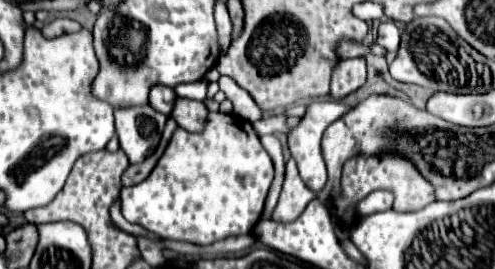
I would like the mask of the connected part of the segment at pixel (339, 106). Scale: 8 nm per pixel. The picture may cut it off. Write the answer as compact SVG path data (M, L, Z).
M323 101L323 103L311 103L307 107L307 113L305 117L301 119L301 123L291 131L289 135L289 151L291 155L295 157L297 161L297 167L299 167L299 175L301 179L305 181L305 185L313 191L319 191L323 189L325 181L327 181L327 167L325 167L325 161L323 161L323 155L321 155L321 137L323 137L323 131L329 127L329 123L337 121L339 117L343 117L347 111L351 109L351 105L347 105L345 101Z

